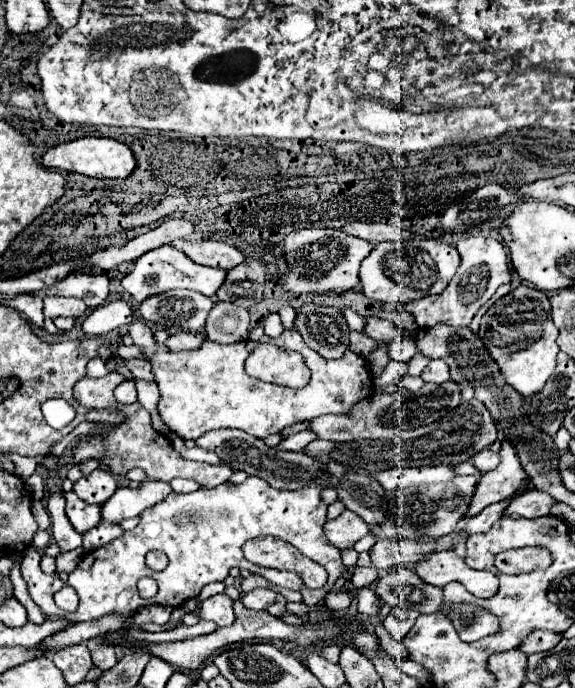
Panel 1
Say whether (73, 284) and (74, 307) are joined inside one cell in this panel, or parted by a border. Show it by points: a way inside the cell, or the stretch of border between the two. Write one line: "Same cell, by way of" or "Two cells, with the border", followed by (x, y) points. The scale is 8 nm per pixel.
Two cells, with the border (42, 299), (46, 295), (77, 297), (81, 298), (81, 300), (83, 300), (83, 302), (85, 302), (85, 304), (88, 307)

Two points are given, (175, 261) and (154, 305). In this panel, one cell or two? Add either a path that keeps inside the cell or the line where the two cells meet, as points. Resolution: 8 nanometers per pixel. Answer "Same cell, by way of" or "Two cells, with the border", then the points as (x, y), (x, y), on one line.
Two cells, with the border (140, 302), (145, 300), (145, 298), (149, 298), (149, 296), (170, 292), (174, 289), (194, 290), (215, 299)

